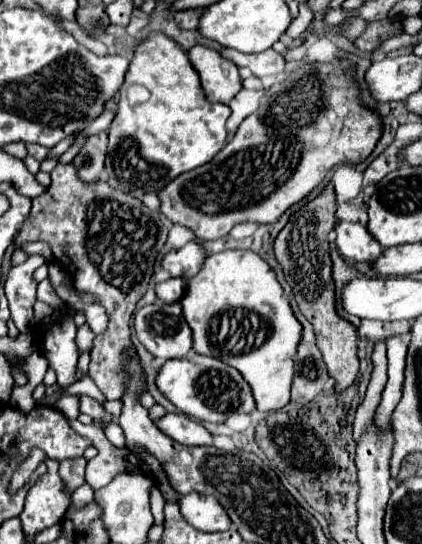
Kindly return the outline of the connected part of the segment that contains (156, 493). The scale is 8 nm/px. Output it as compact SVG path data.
M153 486L151 488L151 493L150 493L150 507L154 517L155 524L160 524L163 523L164 521L163 509L164 509L165 502L166 501L163 498L158 487Z

